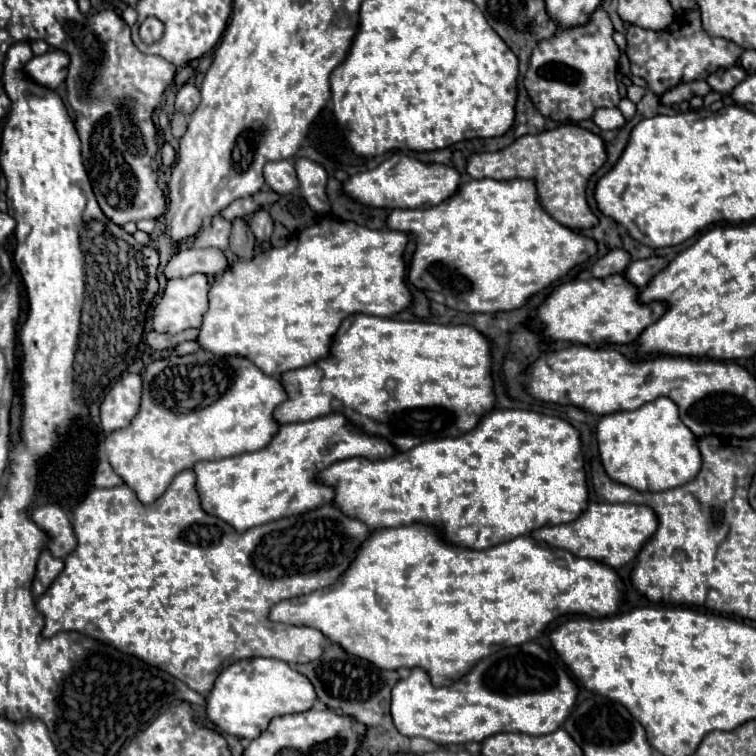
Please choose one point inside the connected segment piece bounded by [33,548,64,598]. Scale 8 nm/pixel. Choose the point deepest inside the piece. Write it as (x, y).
(48, 568)

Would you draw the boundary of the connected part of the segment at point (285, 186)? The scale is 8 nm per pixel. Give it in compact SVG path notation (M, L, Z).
M289 160L265 164L263 176L265 176L267 186L277 194L289 194L299 186L293 162L289 162Z

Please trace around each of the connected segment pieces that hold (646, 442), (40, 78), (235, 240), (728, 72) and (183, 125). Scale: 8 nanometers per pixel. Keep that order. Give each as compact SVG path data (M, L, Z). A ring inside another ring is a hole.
M665 396L647 402L633 412L603 416L597 424L597 444L607 476L613 482L631 486L639 492L663 492L665 488L677 488L677 484L693 480L693 476L697 476L697 468L701 468L697 438L679 420L677 404Z
M53 50L35 56L29 62L29 68L25 68L25 72L29 72L29 76L33 76L33 80L37 80L39 84L45 84L47 88L55 90L65 80L67 66L69 66L69 54L63 50Z
M241 218L233 220L233 232L231 232L231 250L243 260L253 258L255 252L255 236L249 228L249 224Z
M731 66L731 68L721 68L717 72L713 72L709 78L707 78L707 84L715 90L715 92L731 92L741 80L745 80L747 72L741 68L741 66Z
M175 112L171 116L171 126L173 126L173 136L181 138L185 134L185 130L187 130L187 118L181 112Z

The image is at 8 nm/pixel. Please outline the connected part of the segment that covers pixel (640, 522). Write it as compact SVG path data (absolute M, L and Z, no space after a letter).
M593 502L577 520L561 526L537 528L531 532L531 538L535 538L537 542L545 542L553 548L563 548L579 558L589 558L607 564L609 568L619 568L635 560L637 552L643 548L645 540L653 536L655 530L657 530L657 516L653 516L653 510L645 504L637 506L637 504Z

